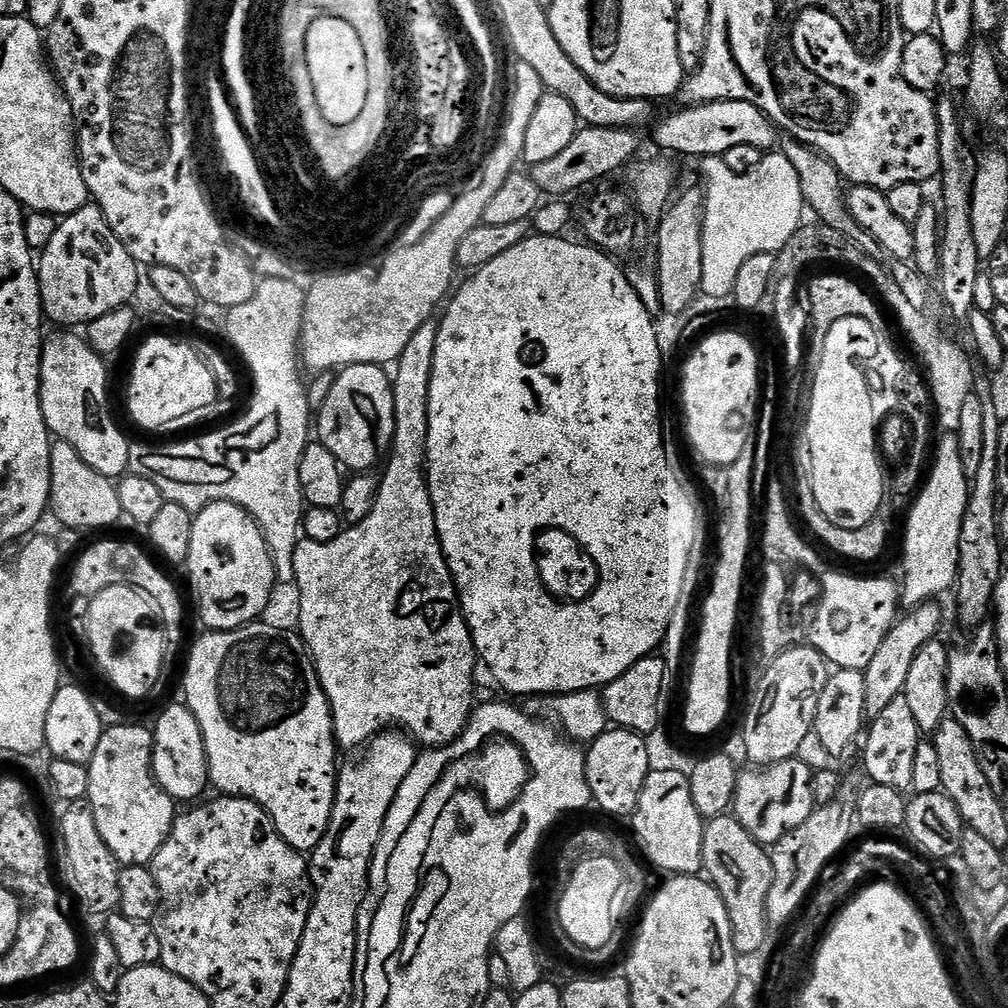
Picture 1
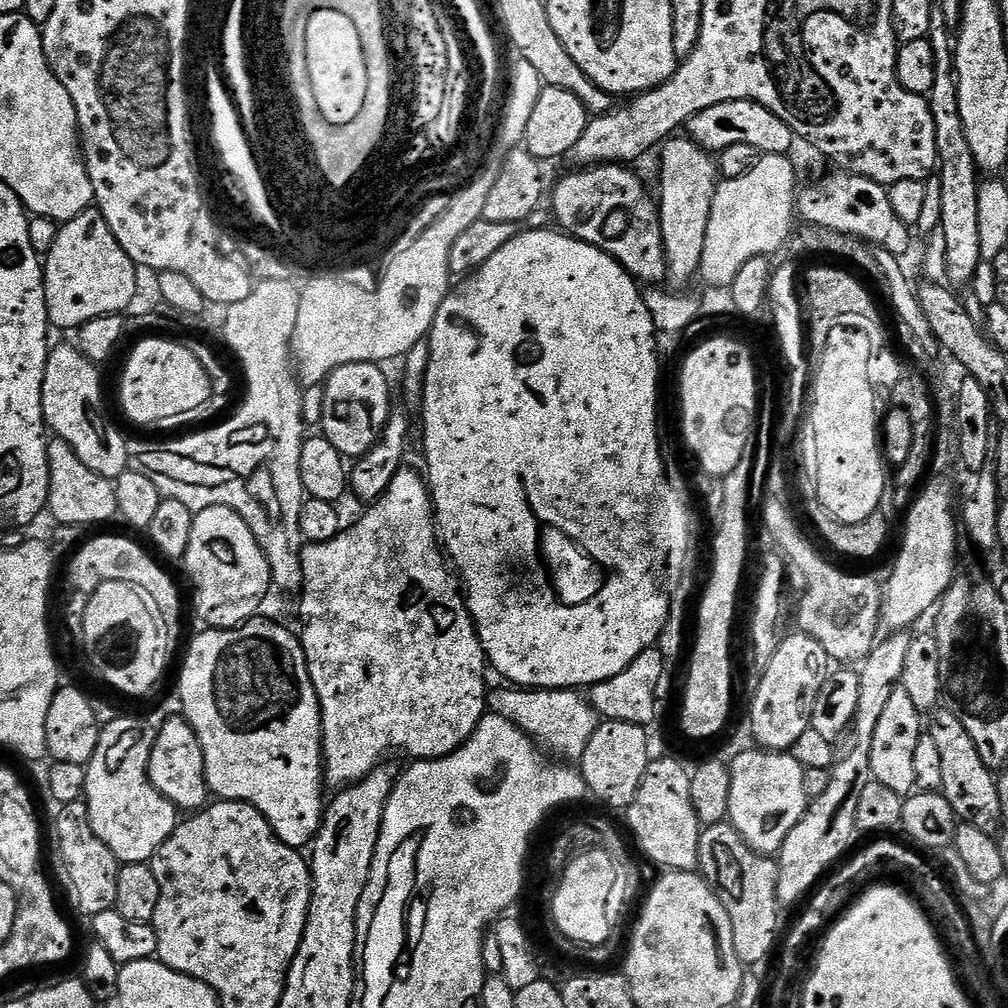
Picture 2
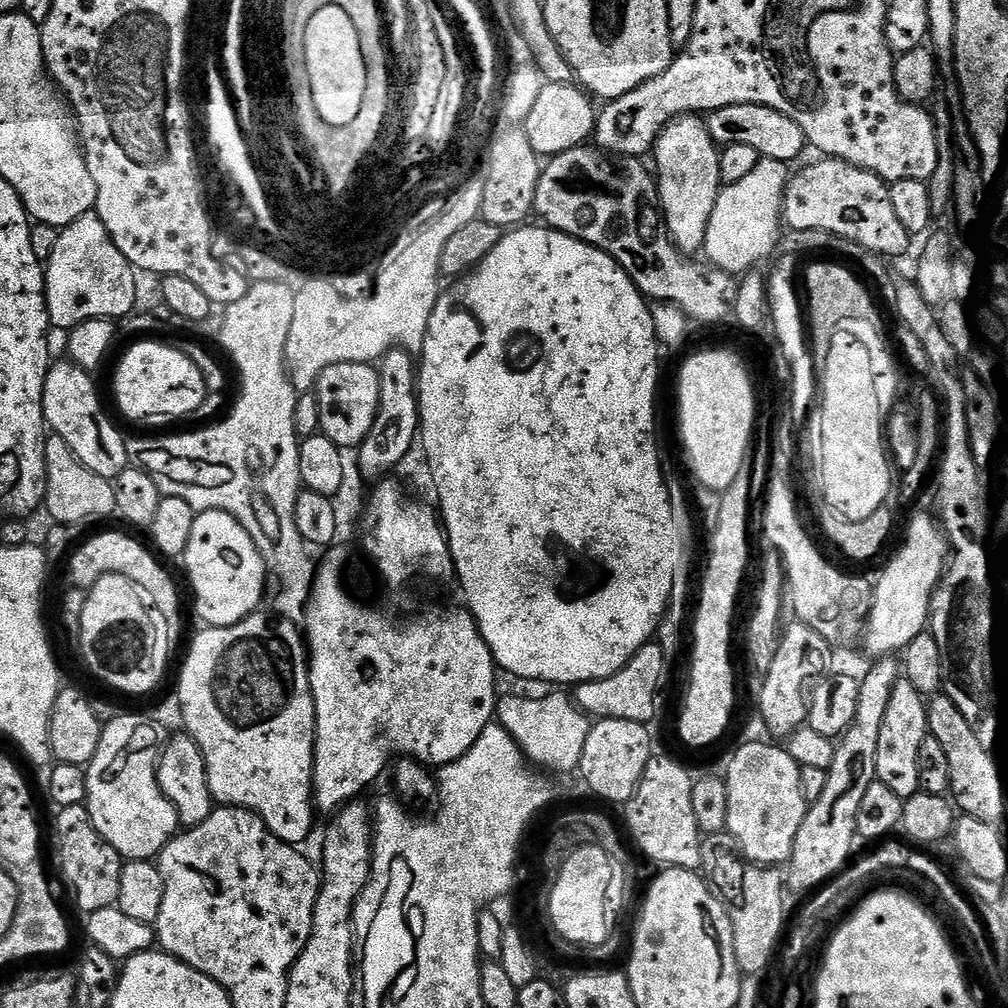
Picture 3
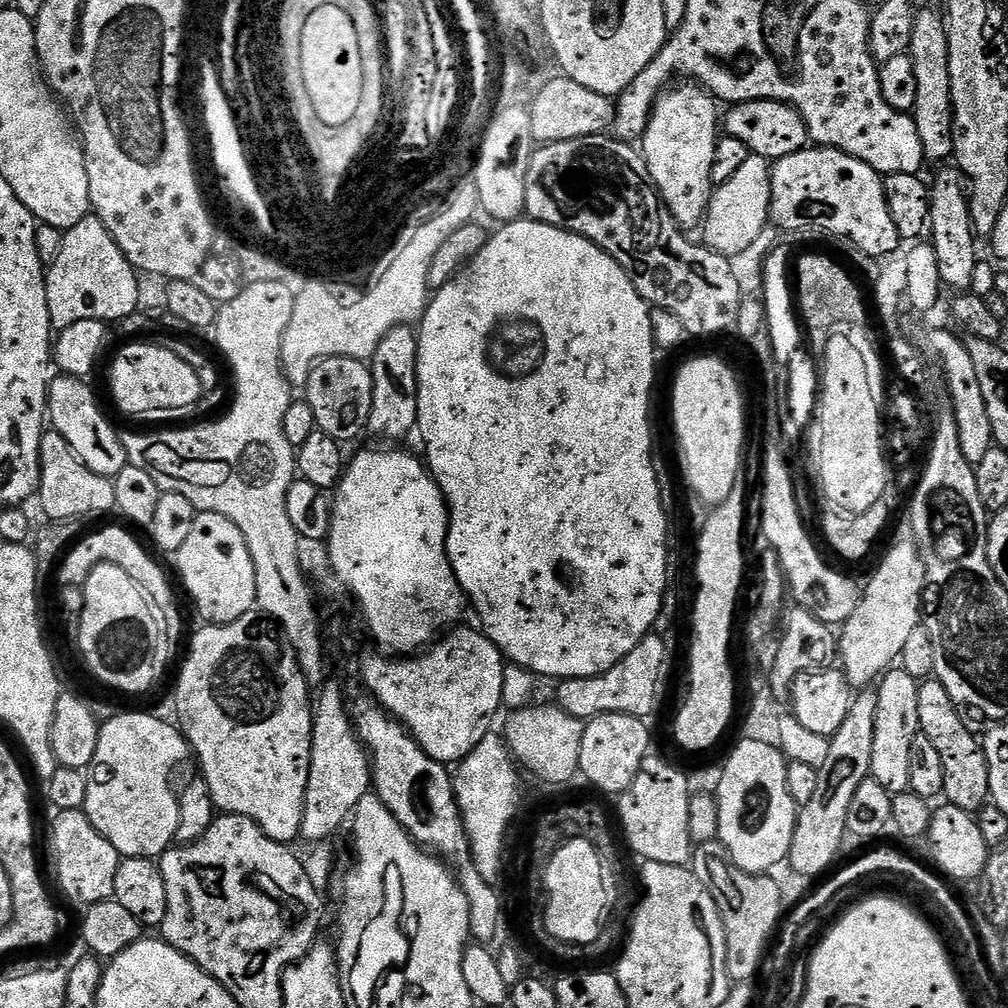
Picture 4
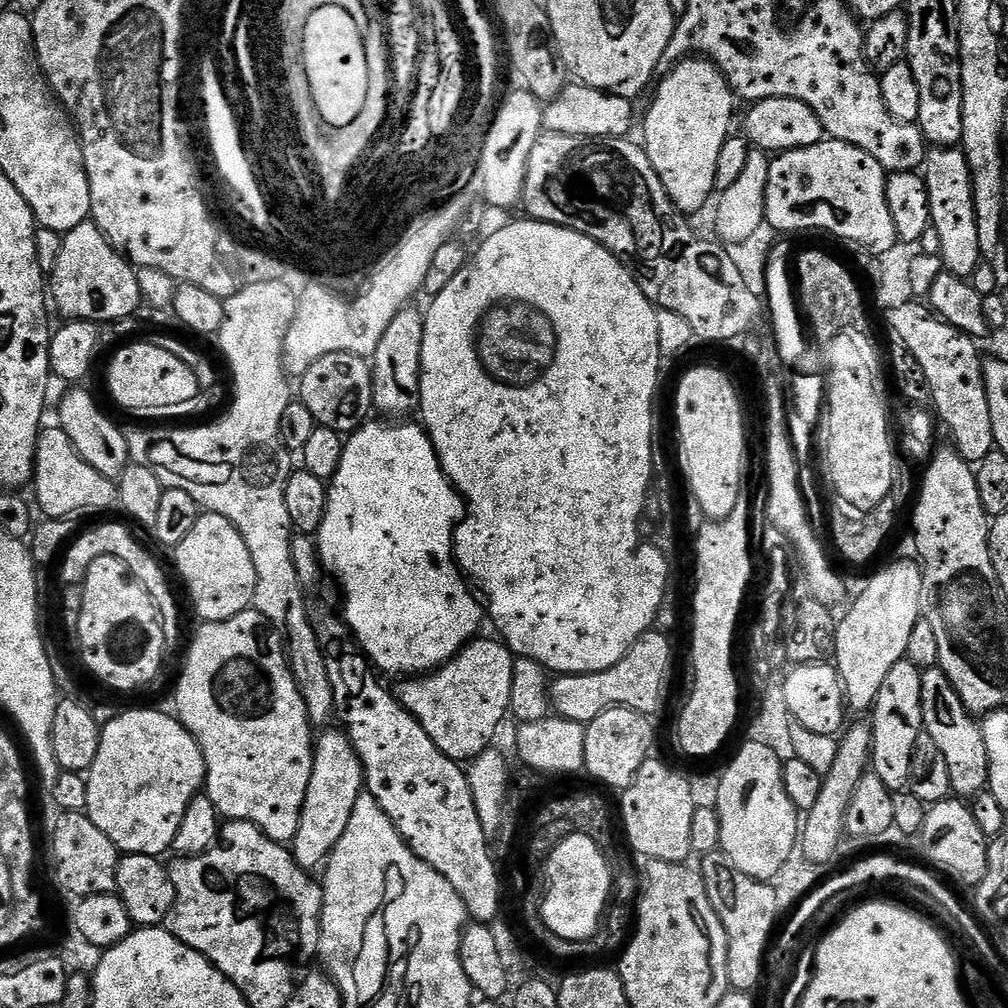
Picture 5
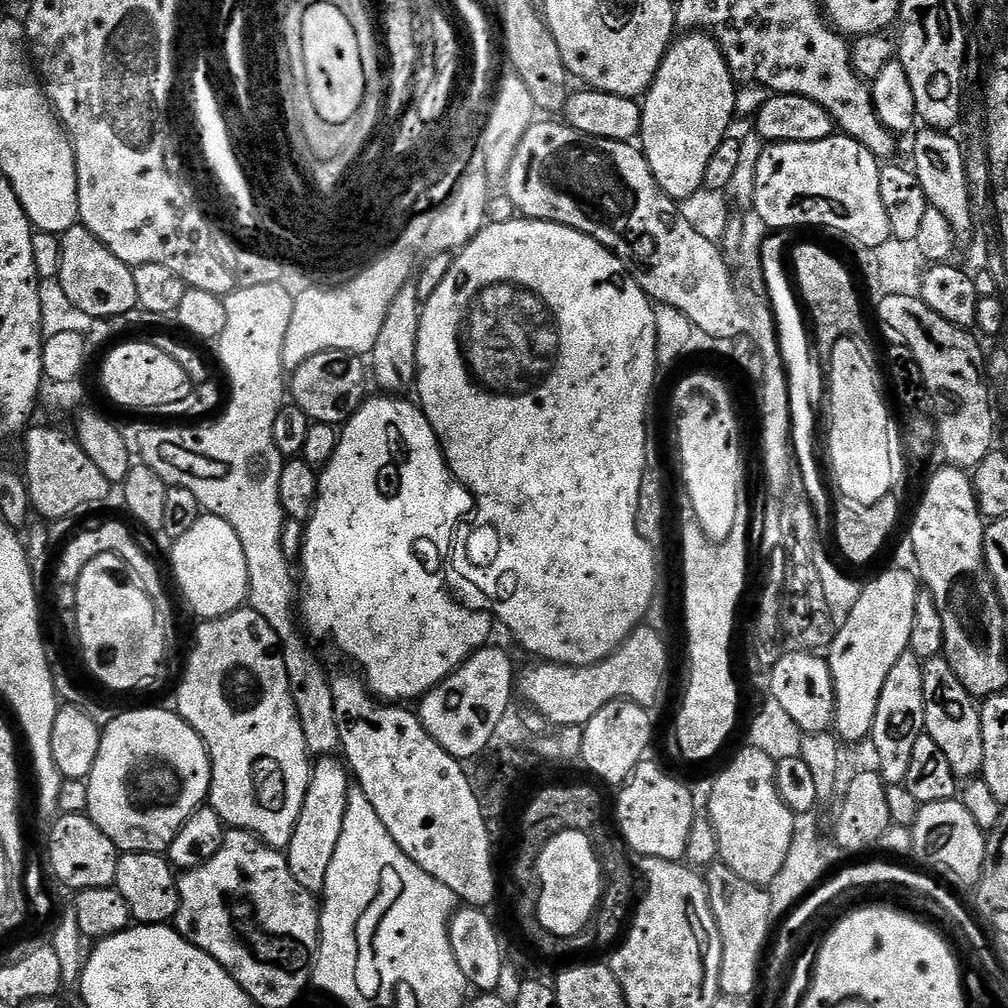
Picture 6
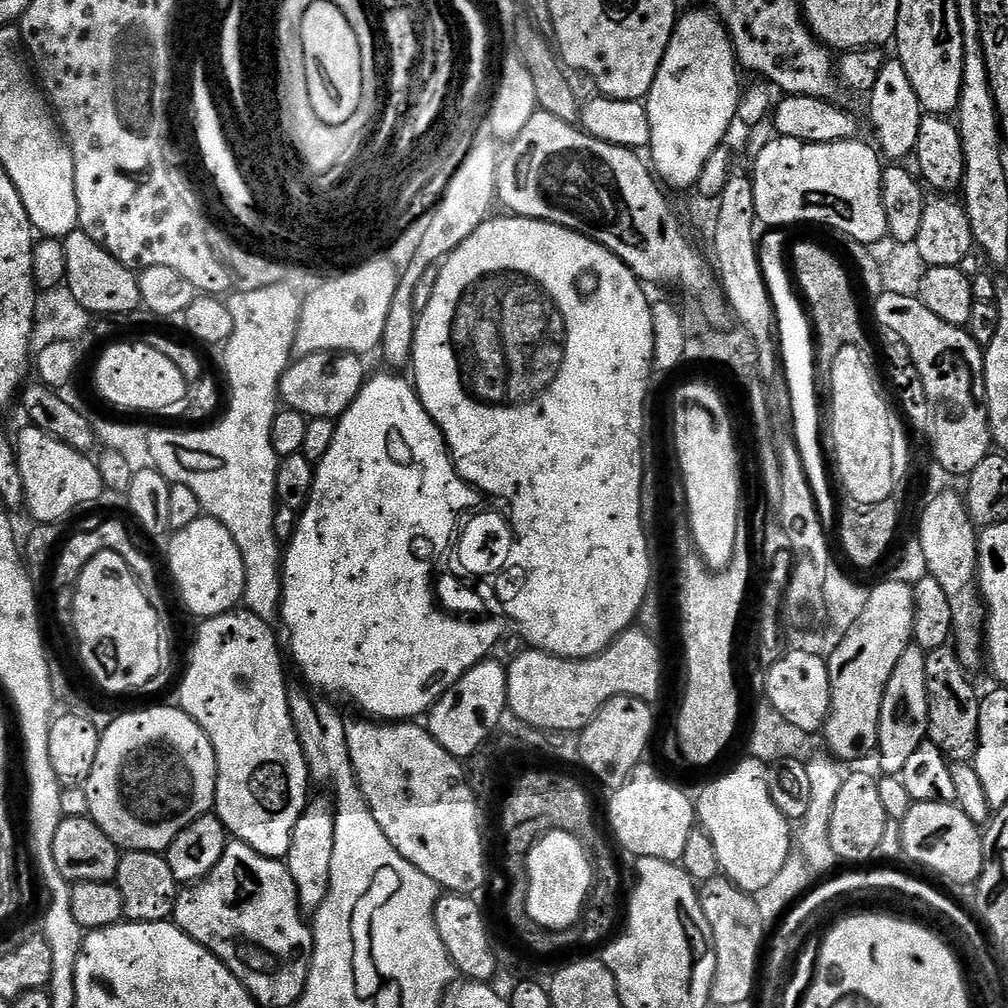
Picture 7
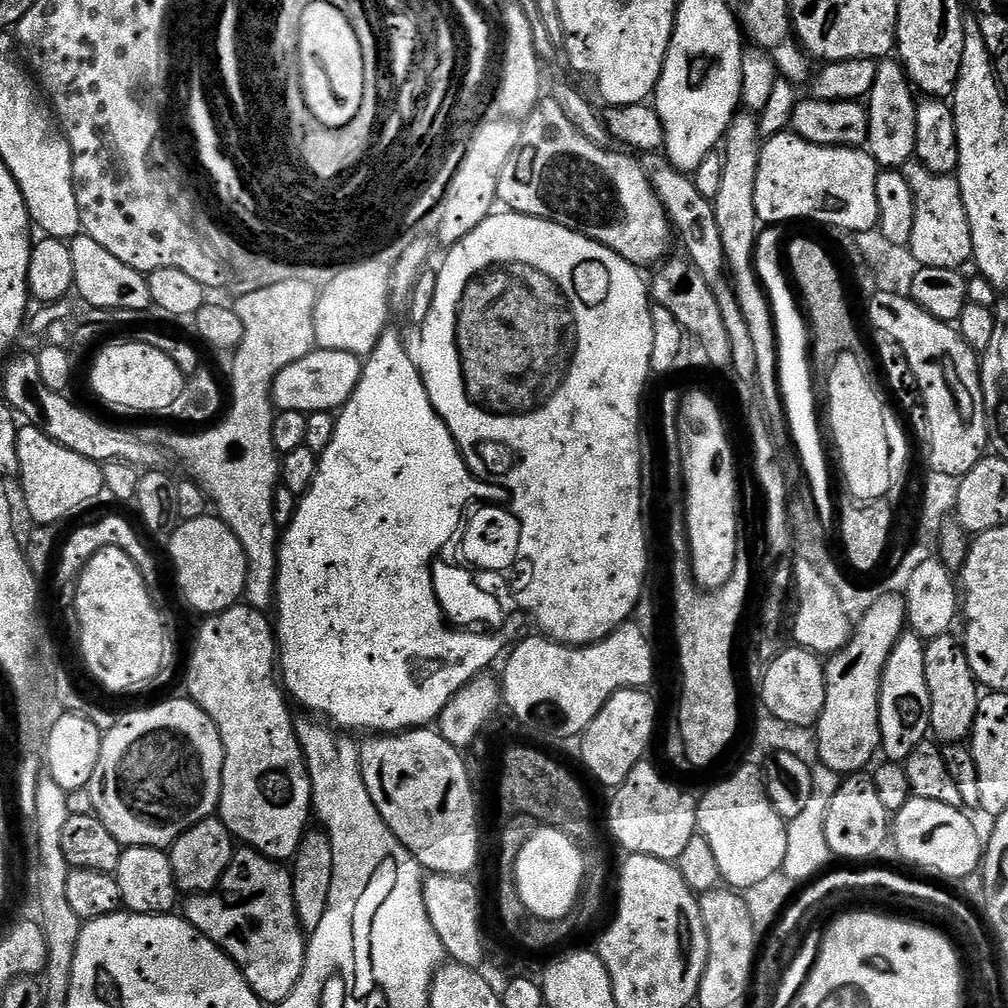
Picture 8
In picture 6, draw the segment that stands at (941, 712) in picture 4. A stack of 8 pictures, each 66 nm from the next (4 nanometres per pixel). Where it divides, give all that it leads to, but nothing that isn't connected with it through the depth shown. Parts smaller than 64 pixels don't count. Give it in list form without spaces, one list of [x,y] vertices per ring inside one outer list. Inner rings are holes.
[[[943,654],[923,661],[922,690],[924,691],[924,730],[927,736],[938,742],[942,754],[950,761],[957,781],[968,782],[984,771],[984,747],[980,708],[977,701],[962,686],[958,674],[950,670],[950,662]]]

